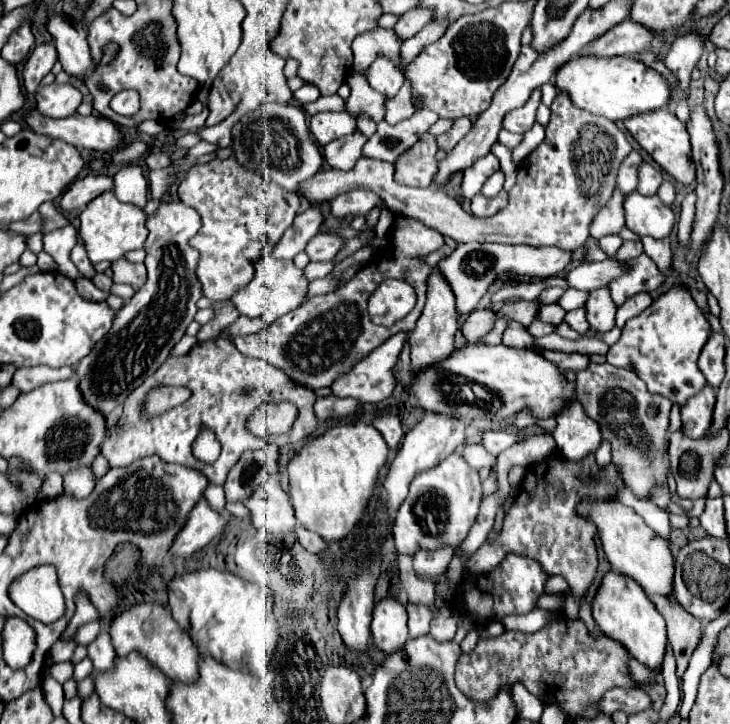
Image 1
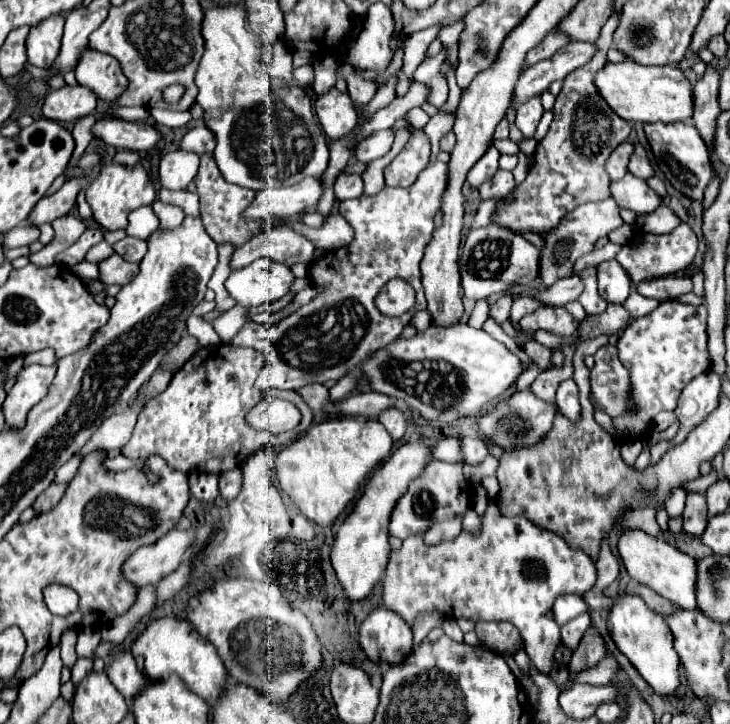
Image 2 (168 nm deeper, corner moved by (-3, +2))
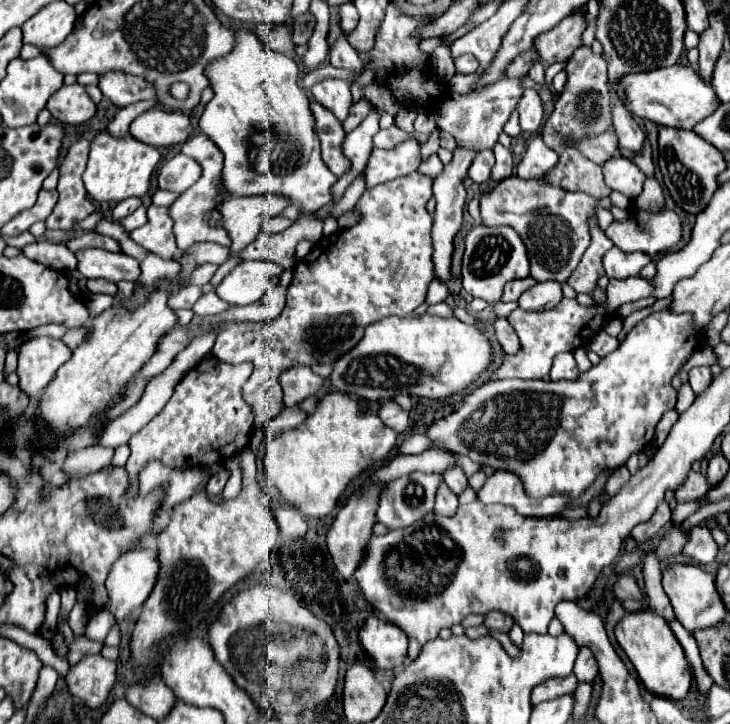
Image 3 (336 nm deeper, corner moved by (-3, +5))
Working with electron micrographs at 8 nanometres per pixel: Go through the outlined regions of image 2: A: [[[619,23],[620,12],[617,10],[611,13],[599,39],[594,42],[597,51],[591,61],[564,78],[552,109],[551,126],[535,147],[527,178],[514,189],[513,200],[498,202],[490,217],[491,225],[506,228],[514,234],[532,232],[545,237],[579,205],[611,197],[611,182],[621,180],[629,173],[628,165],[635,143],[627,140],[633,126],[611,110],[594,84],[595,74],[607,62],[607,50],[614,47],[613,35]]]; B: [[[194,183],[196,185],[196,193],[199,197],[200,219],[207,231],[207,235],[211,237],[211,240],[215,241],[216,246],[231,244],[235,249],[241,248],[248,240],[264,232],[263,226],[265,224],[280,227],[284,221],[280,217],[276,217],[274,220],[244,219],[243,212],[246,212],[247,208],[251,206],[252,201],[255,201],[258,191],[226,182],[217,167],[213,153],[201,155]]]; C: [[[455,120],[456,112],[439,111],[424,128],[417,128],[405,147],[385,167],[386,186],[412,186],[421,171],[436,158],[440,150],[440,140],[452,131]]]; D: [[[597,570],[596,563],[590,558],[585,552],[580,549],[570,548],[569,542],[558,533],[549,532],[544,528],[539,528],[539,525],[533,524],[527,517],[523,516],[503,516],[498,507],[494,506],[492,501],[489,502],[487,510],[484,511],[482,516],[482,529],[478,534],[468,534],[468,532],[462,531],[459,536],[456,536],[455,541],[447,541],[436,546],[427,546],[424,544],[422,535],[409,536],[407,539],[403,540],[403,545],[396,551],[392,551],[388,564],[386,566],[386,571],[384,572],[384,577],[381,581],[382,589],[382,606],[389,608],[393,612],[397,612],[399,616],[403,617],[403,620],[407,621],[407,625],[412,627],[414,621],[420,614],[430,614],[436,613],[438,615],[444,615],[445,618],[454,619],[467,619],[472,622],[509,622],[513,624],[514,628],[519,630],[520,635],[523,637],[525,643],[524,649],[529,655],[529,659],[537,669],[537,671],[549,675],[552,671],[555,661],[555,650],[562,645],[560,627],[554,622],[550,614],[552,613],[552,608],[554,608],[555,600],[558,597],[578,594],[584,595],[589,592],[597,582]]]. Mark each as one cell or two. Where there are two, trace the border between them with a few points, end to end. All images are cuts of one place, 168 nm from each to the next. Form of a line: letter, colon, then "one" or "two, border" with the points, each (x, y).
A: two, border (626, 141), (623, 140), (607, 157), (605, 168), (611, 181)
B: one
C: two, border (424, 128), (423, 131), (429, 138), (431, 157), (433, 159)
D: one

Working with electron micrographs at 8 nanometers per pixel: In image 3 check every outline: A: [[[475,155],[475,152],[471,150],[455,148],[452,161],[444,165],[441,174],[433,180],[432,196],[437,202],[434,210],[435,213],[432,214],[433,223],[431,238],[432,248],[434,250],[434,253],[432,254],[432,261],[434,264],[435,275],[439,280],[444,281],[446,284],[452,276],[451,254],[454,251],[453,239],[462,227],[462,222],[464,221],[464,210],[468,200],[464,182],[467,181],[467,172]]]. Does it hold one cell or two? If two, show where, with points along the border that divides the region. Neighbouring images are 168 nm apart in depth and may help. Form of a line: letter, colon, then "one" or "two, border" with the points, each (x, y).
A: one

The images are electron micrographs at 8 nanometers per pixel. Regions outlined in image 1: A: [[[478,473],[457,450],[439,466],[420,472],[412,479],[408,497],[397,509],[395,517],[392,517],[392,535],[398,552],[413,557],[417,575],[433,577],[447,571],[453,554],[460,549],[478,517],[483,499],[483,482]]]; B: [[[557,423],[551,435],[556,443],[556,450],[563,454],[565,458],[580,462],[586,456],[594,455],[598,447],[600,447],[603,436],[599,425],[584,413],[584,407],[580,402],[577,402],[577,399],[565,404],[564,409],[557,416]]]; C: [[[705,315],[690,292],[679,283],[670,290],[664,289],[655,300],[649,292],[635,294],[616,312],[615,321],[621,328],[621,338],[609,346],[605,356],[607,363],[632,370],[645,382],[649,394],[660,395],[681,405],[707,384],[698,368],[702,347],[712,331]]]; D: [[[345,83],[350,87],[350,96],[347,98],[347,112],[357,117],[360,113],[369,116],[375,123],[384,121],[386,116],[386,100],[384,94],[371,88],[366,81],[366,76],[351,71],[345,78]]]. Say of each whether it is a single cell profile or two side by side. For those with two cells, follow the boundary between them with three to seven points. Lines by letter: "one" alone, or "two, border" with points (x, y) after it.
A: two, border (456, 550), (447, 544), (441, 545), (438, 548), (420, 548), (413, 556)
B: one
C: two, border (653, 300), (642, 312), (628, 319), (622, 329)
D: one

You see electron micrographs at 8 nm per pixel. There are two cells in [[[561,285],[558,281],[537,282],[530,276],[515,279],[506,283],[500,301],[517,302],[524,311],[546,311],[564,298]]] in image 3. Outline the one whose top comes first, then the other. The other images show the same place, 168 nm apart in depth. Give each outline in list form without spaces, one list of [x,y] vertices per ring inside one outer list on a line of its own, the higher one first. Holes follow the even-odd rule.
[[[533,277],[515,279],[506,283],[504,293],[500,301],[516,302],[524,291],[535,286],[538,282]]]
[[[558,281],[538,282],[521,294],[518,308],[534,312],[553,309],[564,298],[561,285]]]

